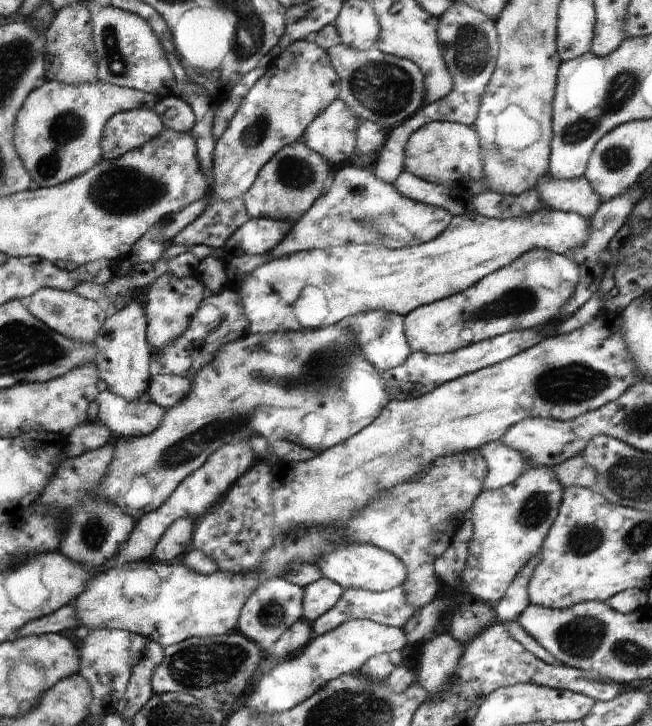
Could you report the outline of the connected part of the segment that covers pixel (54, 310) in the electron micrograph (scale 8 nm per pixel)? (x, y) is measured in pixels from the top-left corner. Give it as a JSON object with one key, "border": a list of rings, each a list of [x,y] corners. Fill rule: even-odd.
{"border":[[[44,287],[35,292],[28,301],[28,307],[36,319],[42,321],[49,329],[76,342],[93,343],[106,324],[107,316],[103,306],[97,301],[84,298],[72,291]]]}

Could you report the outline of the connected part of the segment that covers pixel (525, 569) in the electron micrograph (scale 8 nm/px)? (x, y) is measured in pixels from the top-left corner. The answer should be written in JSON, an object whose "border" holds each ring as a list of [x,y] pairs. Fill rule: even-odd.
{"border":[[[540,554],[532,557],[520,568],[520,572],[516,574],[516,578],[508,587],[506,596],[494,605],[496,620],[503,623],[512,622],[526,610],[526,607],[531,603],[527,586],[531,581],[532,573],[535,572],[535,568],[539,564]]]}

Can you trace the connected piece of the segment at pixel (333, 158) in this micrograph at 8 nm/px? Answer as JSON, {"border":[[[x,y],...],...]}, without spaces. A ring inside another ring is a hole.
{"border":[[[338,98],[310,122],[301,140],[335,165],[354,150],[354,132],[358,132],[356,114]]]}

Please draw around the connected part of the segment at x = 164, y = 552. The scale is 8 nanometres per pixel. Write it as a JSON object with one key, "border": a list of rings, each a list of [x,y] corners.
{"border":[[[179,518],[160,538],[152,559],[158,562],[170,563],[170,560],[178,558],[184,552],[190,538],[194,538],[192,522],[188,518]]]}

